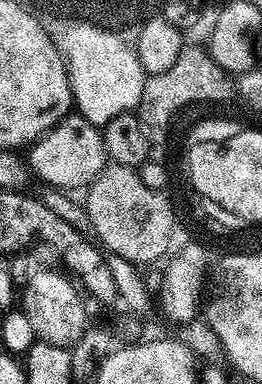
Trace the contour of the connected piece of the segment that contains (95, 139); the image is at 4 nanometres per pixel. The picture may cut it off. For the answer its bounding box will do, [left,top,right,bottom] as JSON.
[26,115,109,191]

